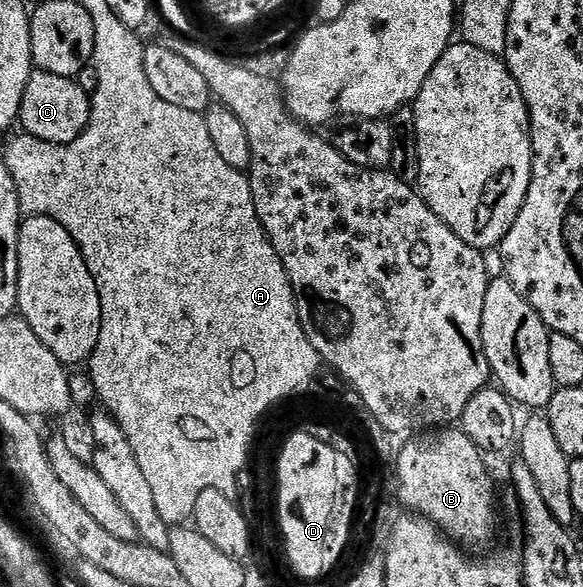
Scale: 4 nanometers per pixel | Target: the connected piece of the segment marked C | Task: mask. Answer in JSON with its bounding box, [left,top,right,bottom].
[18,70,92,143]

